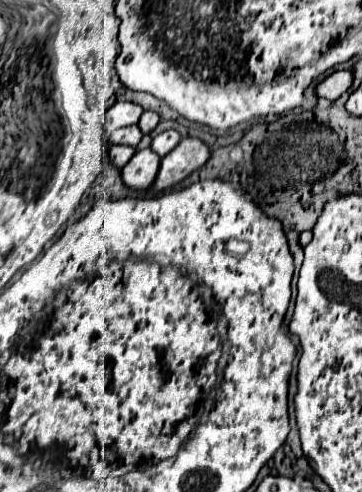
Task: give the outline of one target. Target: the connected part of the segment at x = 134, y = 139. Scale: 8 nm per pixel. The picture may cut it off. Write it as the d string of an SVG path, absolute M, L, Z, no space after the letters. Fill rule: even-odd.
M128 125L128 127L116 129L110 135L108 143L112 143L112 145L120 143L120 145L132 145L132 147L136 147L140 143L140 139L142 139L142 131L138 129L138 125Z

